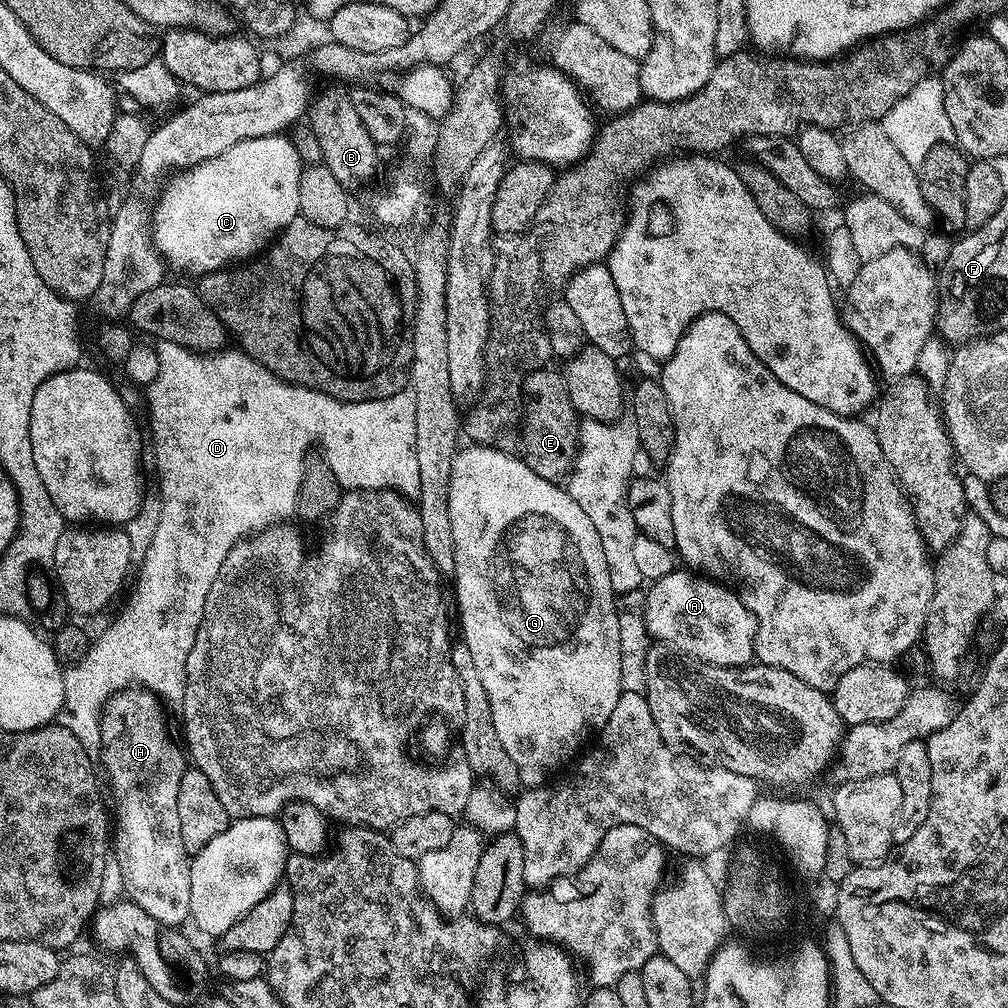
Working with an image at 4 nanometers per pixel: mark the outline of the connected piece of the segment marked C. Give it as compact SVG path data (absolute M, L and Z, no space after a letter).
M279 134L238 142L218 157L197 165L190 172L192 174L165 198L154 214L154 235L160 254L171 267L173 264L176 268L203 274L247 261L267 249L280 231L300 216L298 182L302 161L297 145L286 137Z

